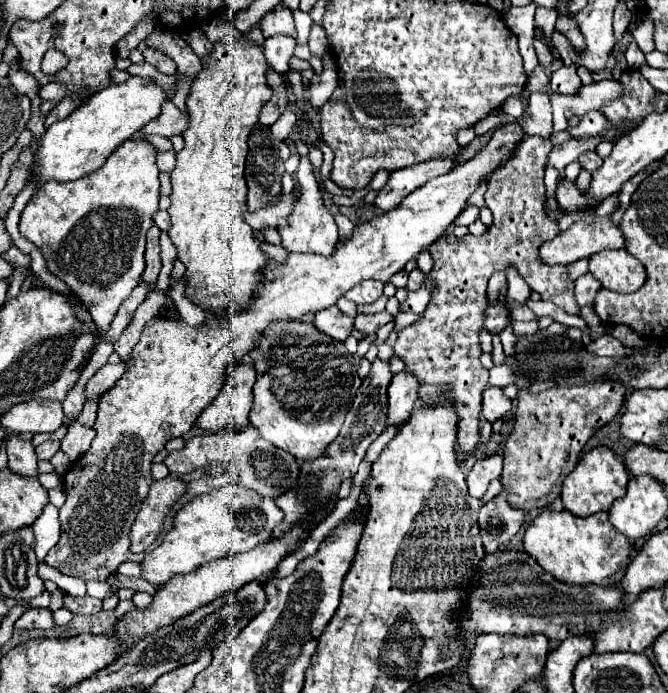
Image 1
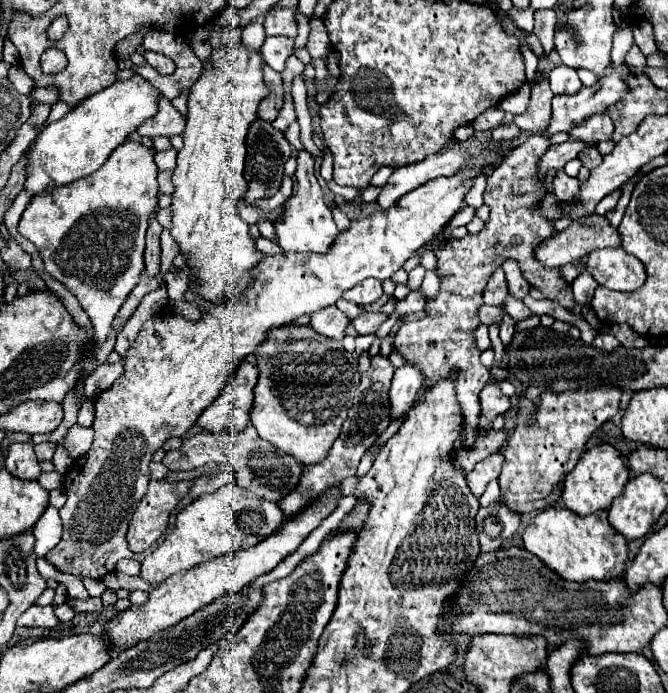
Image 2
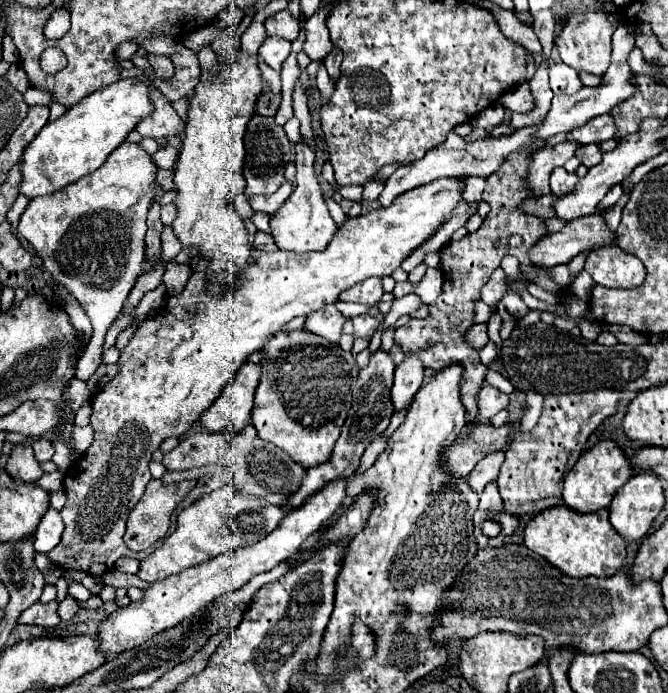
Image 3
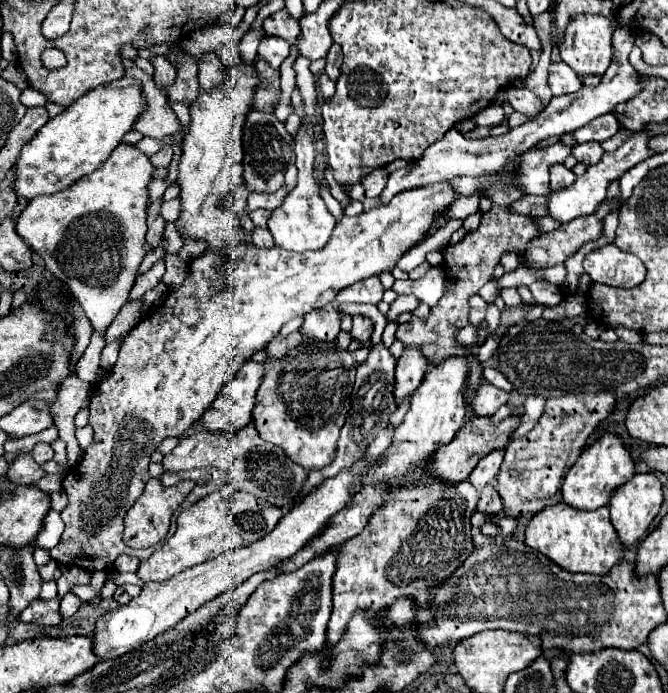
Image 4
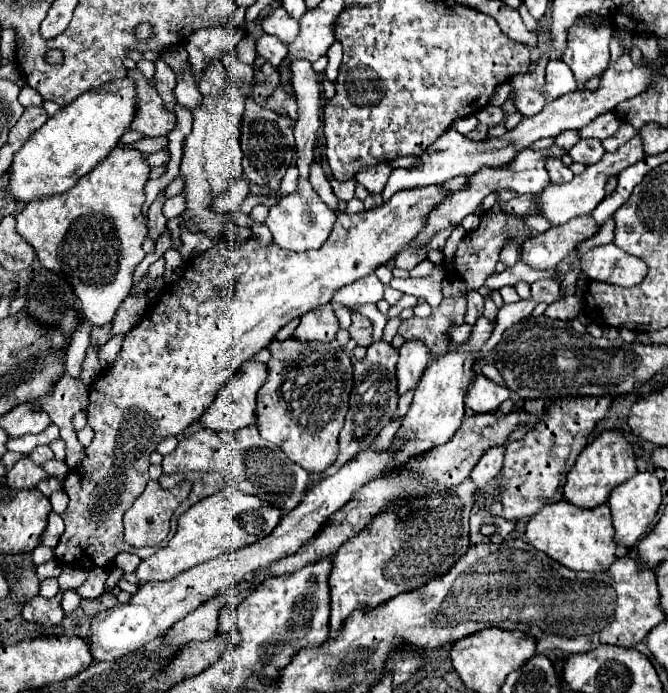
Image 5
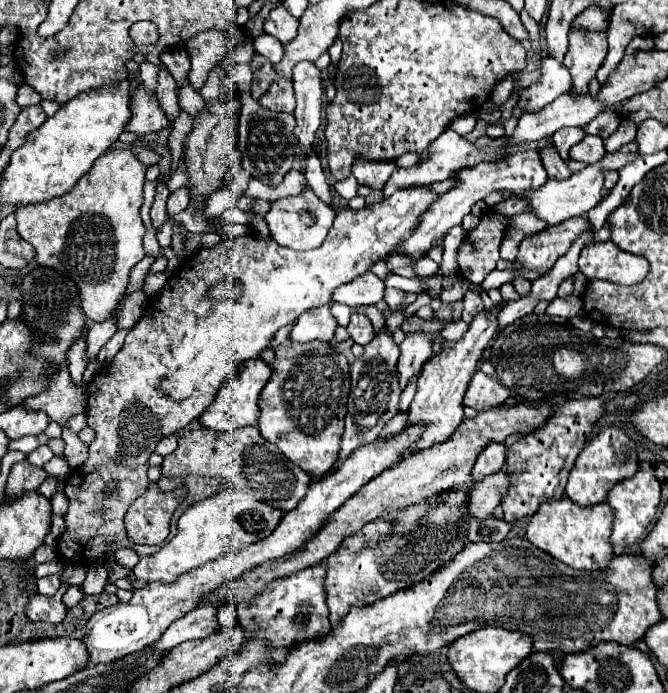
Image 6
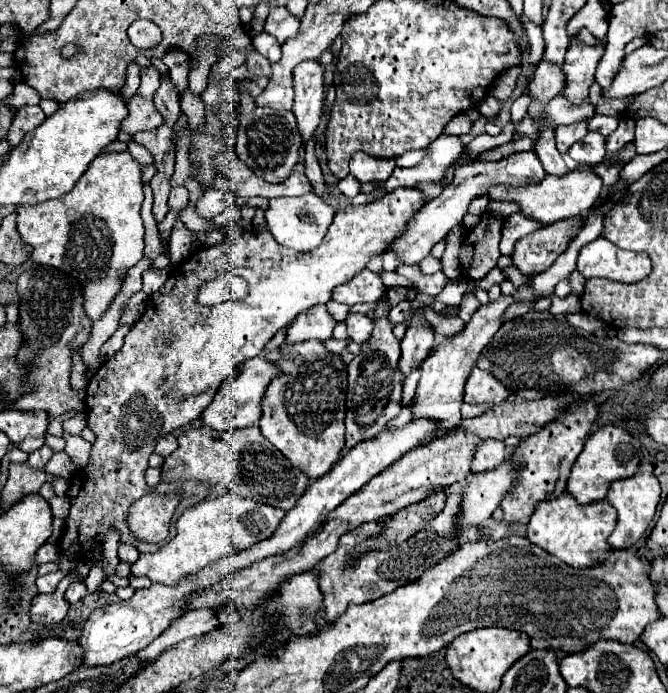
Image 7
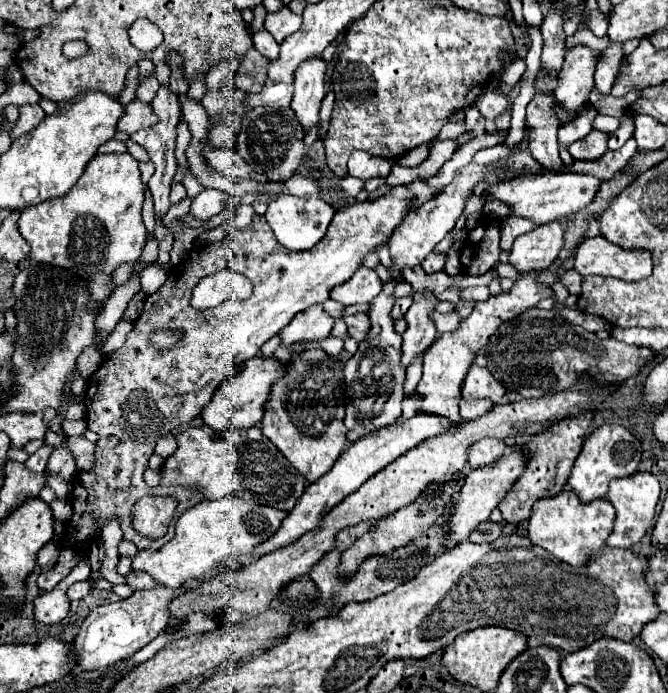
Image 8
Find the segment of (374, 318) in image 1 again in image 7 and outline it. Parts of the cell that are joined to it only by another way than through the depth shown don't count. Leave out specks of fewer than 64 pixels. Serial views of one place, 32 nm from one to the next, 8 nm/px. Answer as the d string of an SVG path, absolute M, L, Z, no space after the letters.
M348 314L346 326L348 336L358 344L364 344L372 334L372 320L366 314Z

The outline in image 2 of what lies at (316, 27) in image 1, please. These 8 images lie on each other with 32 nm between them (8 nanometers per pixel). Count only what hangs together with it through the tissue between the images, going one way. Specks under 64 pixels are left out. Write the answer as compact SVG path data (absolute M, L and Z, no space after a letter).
M312 16L310 18L310 36L308 36L308 42L306 42L306 50L310 52L310 56L314 60L318 58L326 58L330 54L330 38L328 38L328 30L324 26L324 18L316 18Z

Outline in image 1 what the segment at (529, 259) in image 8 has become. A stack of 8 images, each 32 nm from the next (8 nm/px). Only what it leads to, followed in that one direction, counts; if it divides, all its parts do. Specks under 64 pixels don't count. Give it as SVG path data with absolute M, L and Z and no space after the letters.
M588 214L578 218L566 232L560 232L556 238L544 242L540 246L540 260L548 266L554 264L570 264L580 258L590 258L594 252L606 250L606 248L624 248L624 236L616 224L610 222L610 218L600 218L596 214Z

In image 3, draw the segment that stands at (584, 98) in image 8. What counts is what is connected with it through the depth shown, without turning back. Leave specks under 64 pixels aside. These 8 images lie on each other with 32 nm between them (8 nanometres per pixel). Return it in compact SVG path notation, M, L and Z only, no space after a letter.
M580 10L568 16L568 22L564 30L556 36L556 46L560 50L560 58L564 64L574 68L576 72L592 72L602 76L606 68L610 66L610 38L616 30L616 20L610 20L610 16L604 10Z

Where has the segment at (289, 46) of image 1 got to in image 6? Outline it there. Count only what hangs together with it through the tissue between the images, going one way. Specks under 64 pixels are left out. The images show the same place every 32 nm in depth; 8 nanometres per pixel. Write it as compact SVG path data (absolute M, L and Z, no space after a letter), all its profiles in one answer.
M262 34L262 36L254 38L254 40L252 40L252 44L254 44L256 52L258 52L258 54L262 54L262 56L266 56L272 64L276 64L276 62L280 62L280 60L282 60L284 48L282 48L282 44L280 44L276 38L272 38L270 34Z

